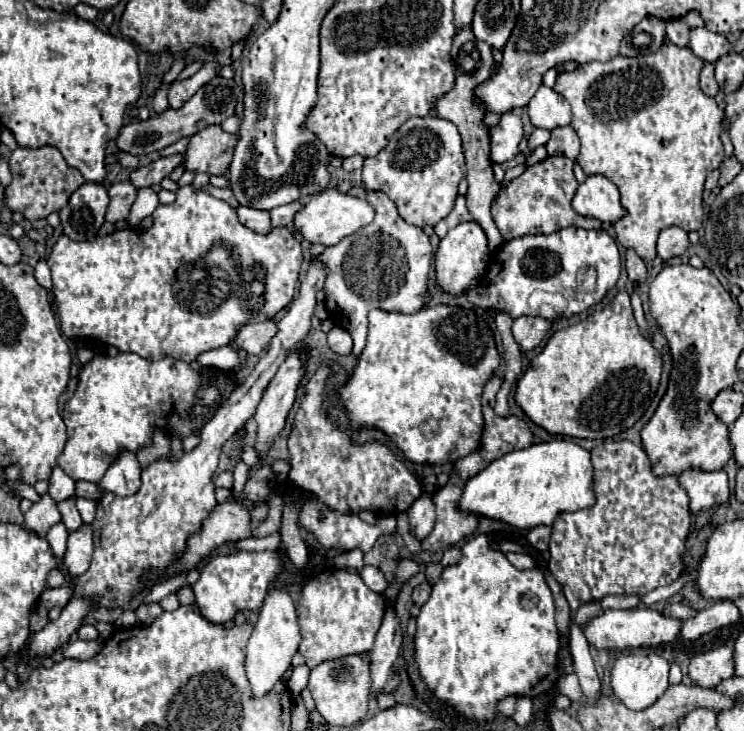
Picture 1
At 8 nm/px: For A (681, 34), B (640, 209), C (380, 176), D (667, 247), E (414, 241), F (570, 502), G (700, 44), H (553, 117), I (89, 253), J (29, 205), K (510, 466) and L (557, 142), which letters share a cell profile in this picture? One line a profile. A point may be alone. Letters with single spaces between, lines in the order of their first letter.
A
B
C
D
E
F K
G
H
I
J
L

